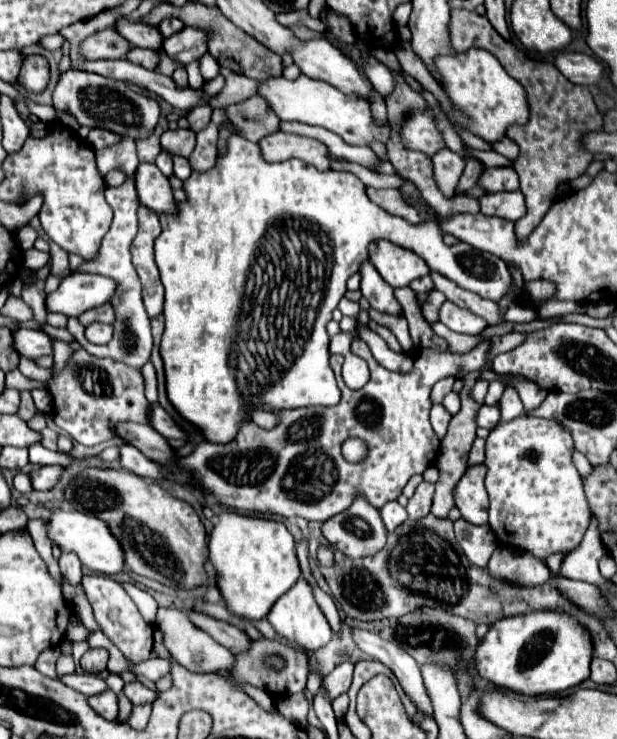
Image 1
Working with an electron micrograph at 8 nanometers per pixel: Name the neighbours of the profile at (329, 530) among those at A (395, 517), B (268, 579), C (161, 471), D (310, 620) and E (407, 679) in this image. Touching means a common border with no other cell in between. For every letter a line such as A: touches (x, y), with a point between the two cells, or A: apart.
A: touches (382, 521)
B: apart
C: touches (350, 506)
D: apart
E: apart

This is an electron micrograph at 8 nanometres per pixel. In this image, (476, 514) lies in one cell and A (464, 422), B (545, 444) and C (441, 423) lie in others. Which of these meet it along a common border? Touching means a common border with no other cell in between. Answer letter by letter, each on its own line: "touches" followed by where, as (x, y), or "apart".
A: touches (456, 485)
B: touches (486, 492)
C: apart

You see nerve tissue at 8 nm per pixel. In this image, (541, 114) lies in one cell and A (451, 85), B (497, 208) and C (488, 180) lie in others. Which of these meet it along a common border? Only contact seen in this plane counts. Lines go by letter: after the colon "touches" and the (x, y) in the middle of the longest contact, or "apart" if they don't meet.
A: touches (510, 76)
B: touches (525, 205)
C: touches (517, 175)

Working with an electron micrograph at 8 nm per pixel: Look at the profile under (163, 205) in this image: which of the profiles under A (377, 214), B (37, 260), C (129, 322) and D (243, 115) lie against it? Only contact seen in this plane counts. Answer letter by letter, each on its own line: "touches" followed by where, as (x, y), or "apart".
A: touches (171, 214)
B: apart
C: touches (136, 190)
D: apart

